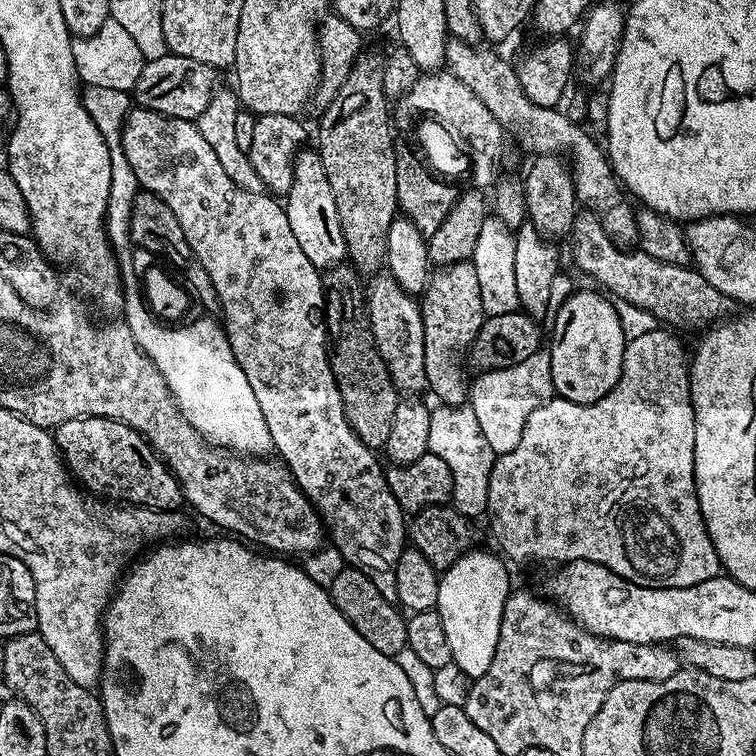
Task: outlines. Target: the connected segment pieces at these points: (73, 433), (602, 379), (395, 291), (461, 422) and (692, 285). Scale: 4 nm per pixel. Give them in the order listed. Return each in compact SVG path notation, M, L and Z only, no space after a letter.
M78 418L59 424L54 435L71 475L89 493L128 506L161 510L181 507L182 493L176 475L168 471L167 463L130 426L110 418Z
M576 292L564 304L568 321L552 348L550 359L552 387L559 399L593 404L618 382L626 339L613 301L607 295L601 295L596 292Z
M381 274L376 276L368 284L366 289L366 303L369 326L373 332L373 338L377 342L378 354L386 362L386 366L392 375L392 381L395 382L397 389L404 388L424 388L428 379L424 371L426 370L426 346L424 345L424 319L420 313L420 304L411 291L402 287L402 285L393 276Z
M437 403L431 409L427 442L429 453L442 458L451 470L453 480L451 505L464 517L476 520L480 514L487 513L489 480L496 455L488 448L488 443L482 437L470 408L464 406L452 408L447 404Z
M585 215L576 218L570 234L572 260L580 271L604 286L613 297L650 311L657 321L674 326L710 326L737 313L736 300L714 289L695 268L659 262L639 250L634 254L620 252L599 221Z

